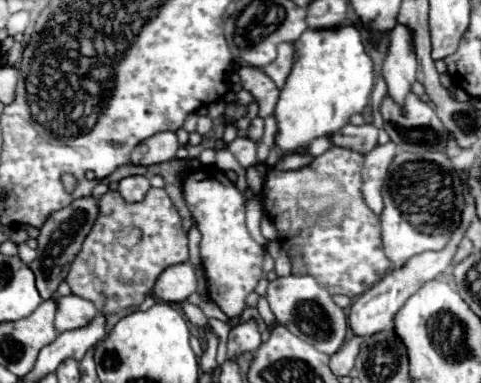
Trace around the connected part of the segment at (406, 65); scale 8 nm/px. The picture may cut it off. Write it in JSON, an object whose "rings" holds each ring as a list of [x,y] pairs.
{"rings":[[[397,25],[391,31],[389,55],[383,63],[381,75],[387,83],[389,97],[397,105],[403,105],[407,93],[411,93],[411,85],[417,81],[415,77],[417,59],[415,59],[415,49],[413,49],[413,37],[405,25]]]}

